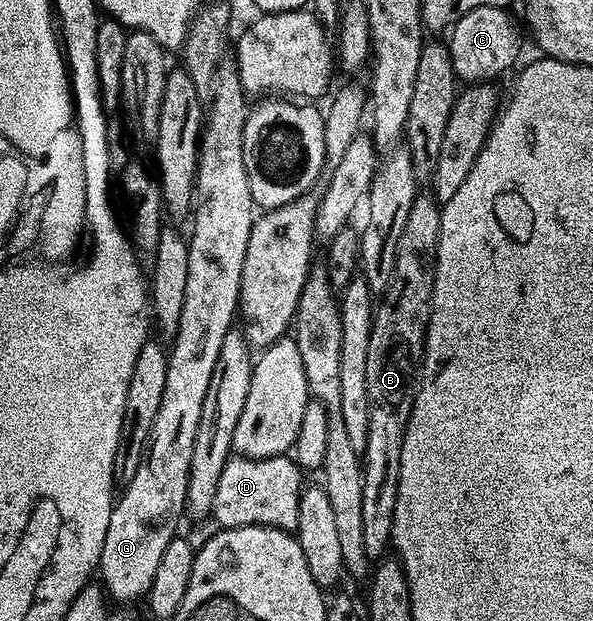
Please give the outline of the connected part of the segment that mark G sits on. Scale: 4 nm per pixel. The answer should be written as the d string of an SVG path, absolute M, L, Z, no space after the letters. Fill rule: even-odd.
M223 61L218 68L212 97L198 152L198 180L196 205L192 211L194 231L188 234L188 285L184 288L184 308L180 312L180 328L174 334L168 353L168 377L164 383L164 396L160 399L160 412L156 412L156 424L152 424L150 440L144 447L140 468L136 476L125 483L126 490L117 495L108 520L108 533L104 536L104 552L100 552L98 574L105 593L115 602L138 601L151 588L152 577L160 565L164 548L179 533L178 521L187 513L188 472L192 464L192 444L196 444L196 428L200 428L200 412L204 409L204 396L208 396L208 383L212 380L212 368L216 368L216 356L220 356L220 344L235 325L238 309L238 293L244 268L244 252L248 252L248 236L254 227L256 207L249 187L248 170L244 160L244 126L248 113L248 95L238 79L238 63Z

